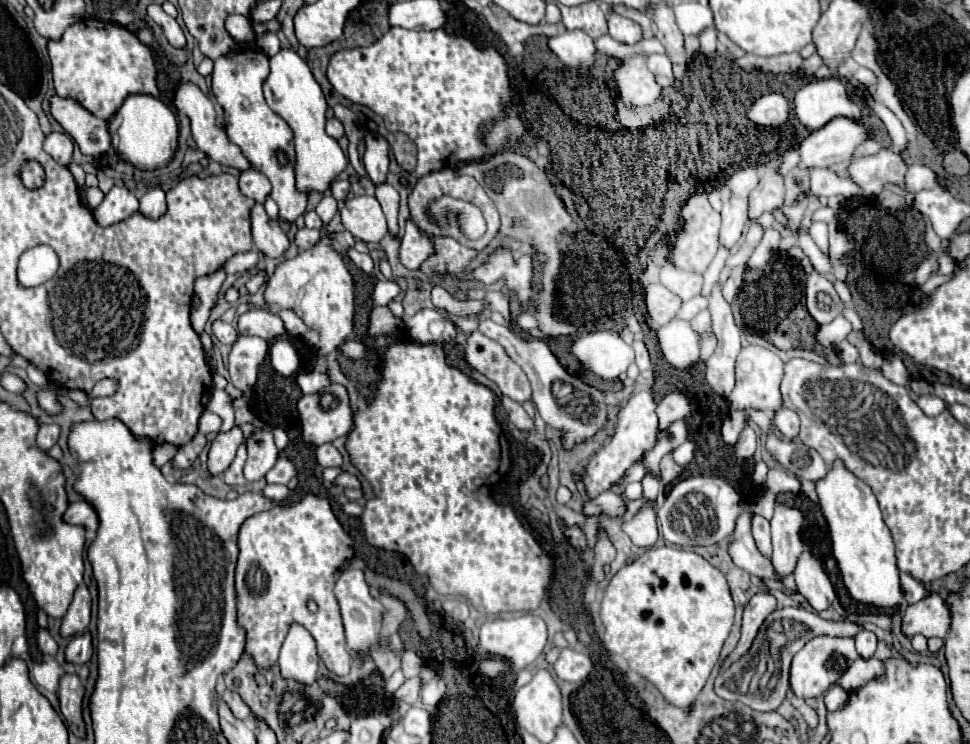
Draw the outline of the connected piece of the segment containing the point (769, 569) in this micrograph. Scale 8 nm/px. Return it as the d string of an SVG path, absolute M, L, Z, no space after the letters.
M743 510L737 518L737 526L733 530L731 542L729 542L729 556L733 558L733 562L743 568L745 572L757 576L757 578L771 578L773 576L773 564L769 564L769 558L761 556L757 552L753 534L751 534L751 518L753 518L753 510Z

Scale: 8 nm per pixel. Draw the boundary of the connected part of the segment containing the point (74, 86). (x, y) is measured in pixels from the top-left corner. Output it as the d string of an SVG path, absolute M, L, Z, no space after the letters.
M83 18L69 26L59 42L49 42L49 56L57 94L79 102L101 120L109 120L131 94L159 96L157 68L151 50L119 24L99 18Z

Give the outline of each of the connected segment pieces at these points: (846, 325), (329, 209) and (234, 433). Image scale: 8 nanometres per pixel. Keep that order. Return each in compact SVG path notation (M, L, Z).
M837 316L833 322L825 324L825 326L819 326L815 338L821 346L837 346L841 340L847 338L847 334L851 332L851 322L845 320L843 316Z
M325 194L325 196L321 198L321 202L317 204L315 212L321 216L323 224L329 224L331 218L335 216L335 212L337 212L337 202L335 202L335 198L333 198L331 194Z
M237 426L229 432L219 432L219 436L211 442L211 448L209 448L207 470L211 476L221 476L231 466L235 452L243 440L245 438Z

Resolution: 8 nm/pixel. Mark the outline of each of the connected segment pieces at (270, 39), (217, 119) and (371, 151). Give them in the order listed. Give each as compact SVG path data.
M263 32L263 34L259 34L257 46L259 46L267 56L273 56L273 54L277 54L281 49L279 38L277 38L275 32Z
M181 84L175 92L175 100L173 100L175 108L183 114L187 114L191 118L191 134L193 134L193 140L197 144L197 148L201 152L205 152L211 160L219 162L221 166L229 166L229 168L235 168L239 172L243 170L249 170L251 164L249 160L245 158L245 154L241 152L241 148L237 144L233 144L229 138L227 138L227 132L225 132L225 120L223 120L223 108L209 100L197 86L193 84Z
M365 134L365 156L363 164L367 170L367 176L371 178L373 184L383 184L387 170L389 170L389 144L379 138L377 134Z

